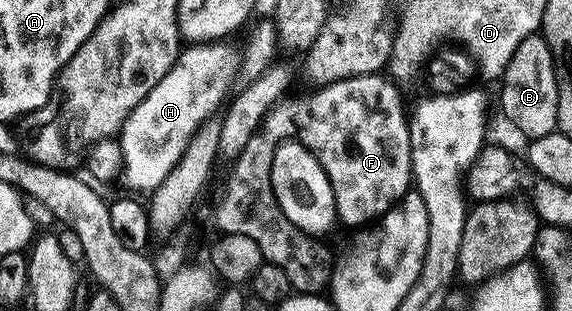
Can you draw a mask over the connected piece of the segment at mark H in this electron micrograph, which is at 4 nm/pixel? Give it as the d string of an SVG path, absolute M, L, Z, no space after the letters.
M203 43L184 48L165 79L133 107L117 134L124 183L131 189L158 188L177 167L195 133L213 115L211 103L221 99L221 93L227 93L223 85L211 85L211 63L203 61Z

